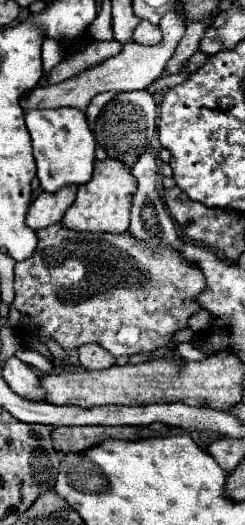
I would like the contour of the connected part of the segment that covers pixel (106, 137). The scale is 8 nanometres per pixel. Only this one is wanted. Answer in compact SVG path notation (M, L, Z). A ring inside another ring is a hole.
M147 90L121 92L109 104L105 104L105 108L95 120L93 134L97 144L105 148L109 158L123 162L125 168L131 168L139 160L139 154L143 154L153 140L155 118L157 118L157 106Z

